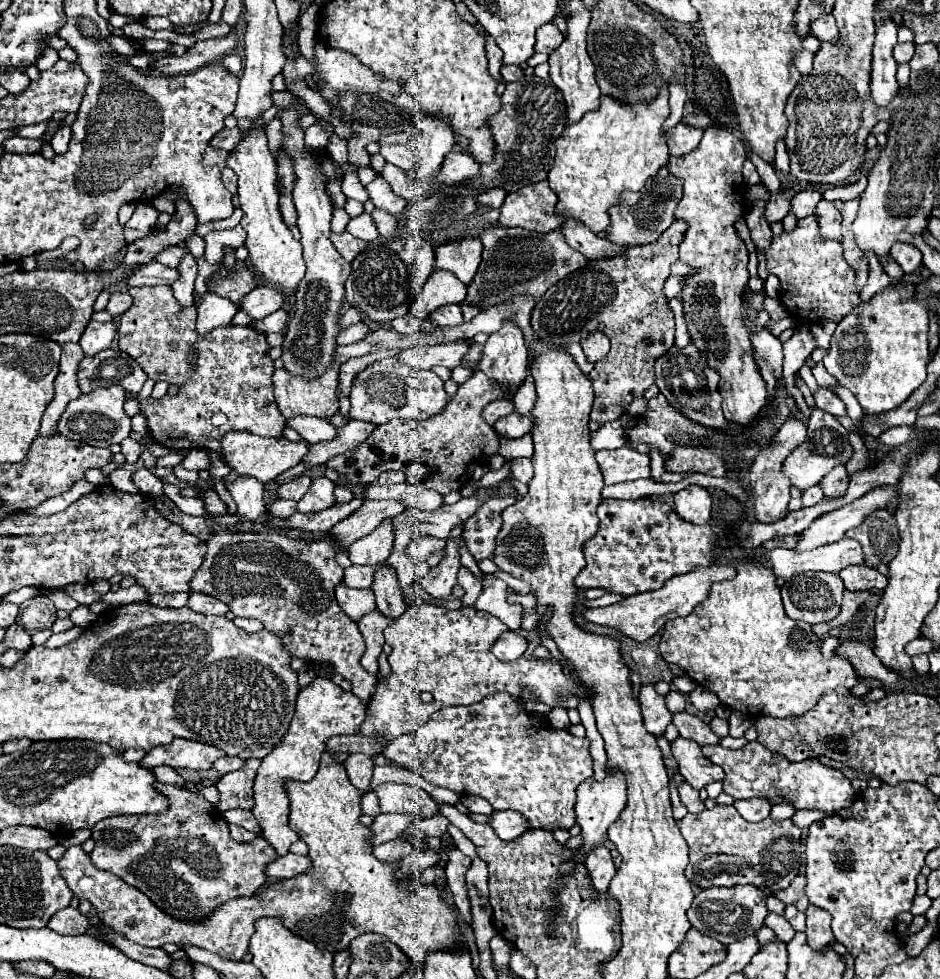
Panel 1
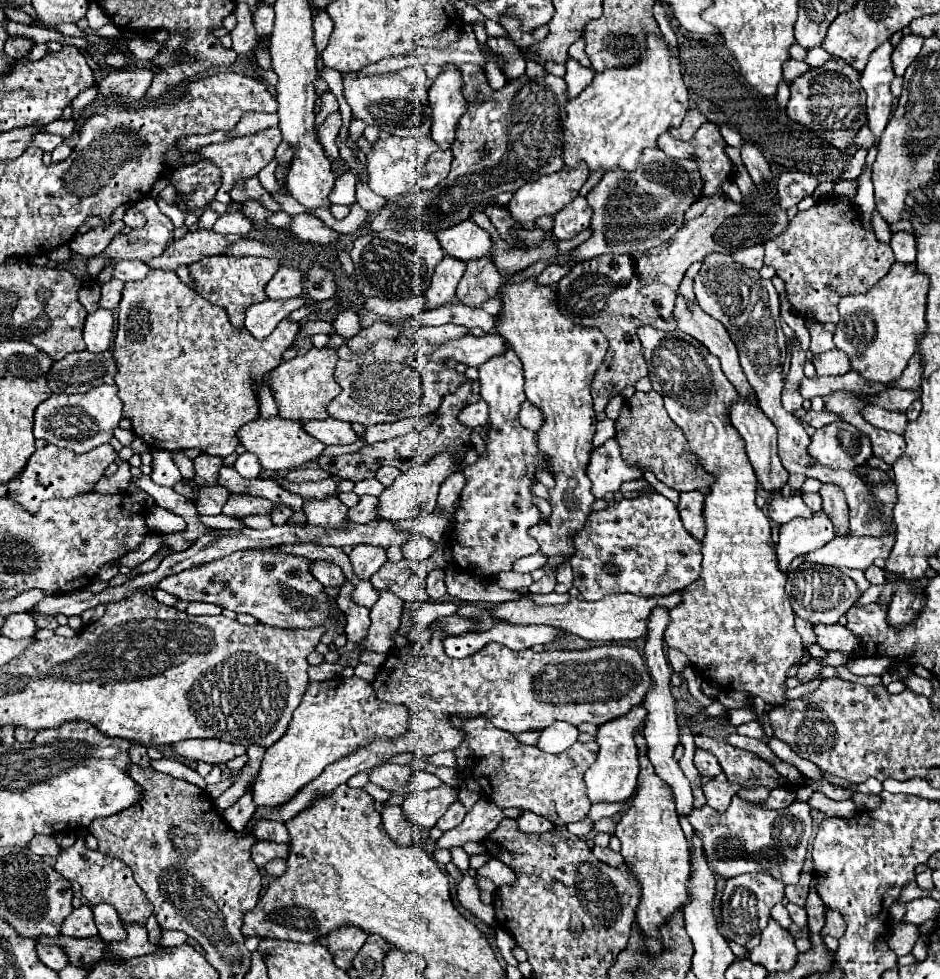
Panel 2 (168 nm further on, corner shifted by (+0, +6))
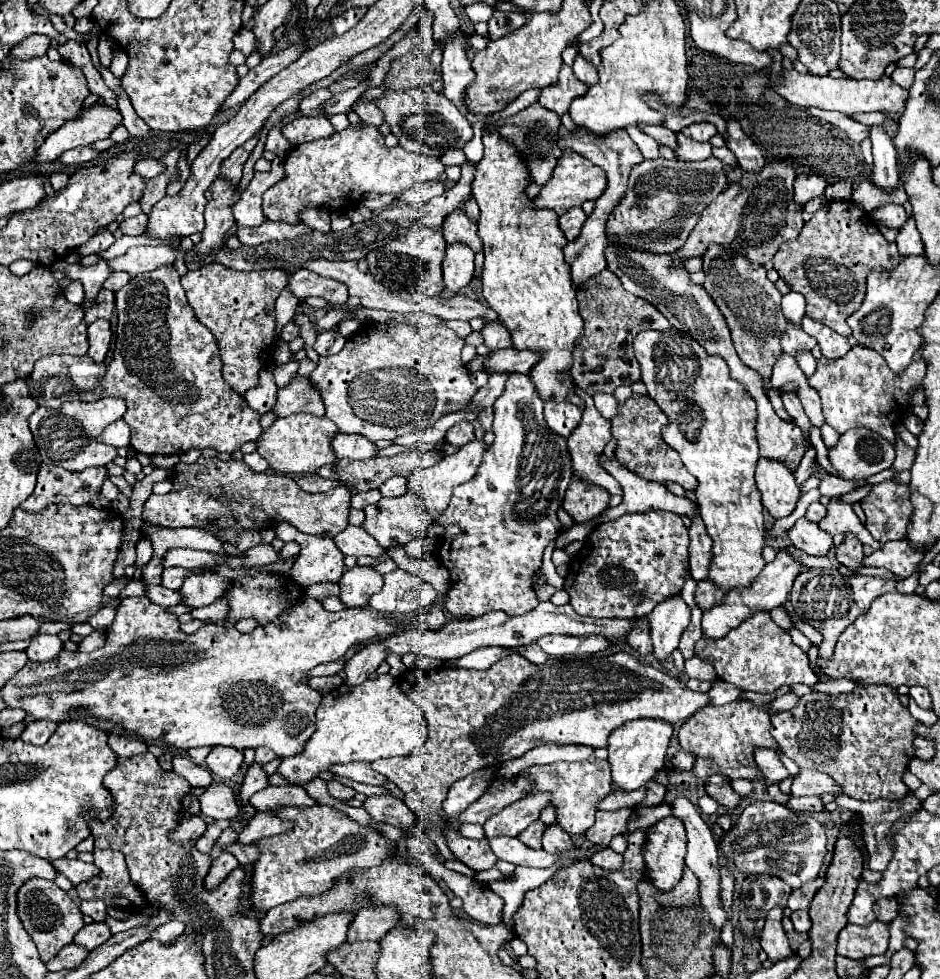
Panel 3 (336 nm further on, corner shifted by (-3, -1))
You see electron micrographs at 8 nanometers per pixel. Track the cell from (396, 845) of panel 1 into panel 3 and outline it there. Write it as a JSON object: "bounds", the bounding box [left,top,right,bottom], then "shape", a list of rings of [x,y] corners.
{"bounds":[363,796,415,830],"shape":[[[369,796],[363,802],[363,808],[373,820],[397,826],[401,830],[409,830],[415,822],[415,814],[409,810],[409,806],[393,796]]]}

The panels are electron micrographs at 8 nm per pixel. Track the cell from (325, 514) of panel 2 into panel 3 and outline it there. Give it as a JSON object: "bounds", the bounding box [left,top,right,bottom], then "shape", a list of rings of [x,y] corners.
{"bounds":[335,526,383,558],"shape":[[[347,526],[345,532],[335,536],[335,544],[337,548],[345,554],[345,556],[373,556],[379,558],[383,556],[383,548],[373,540],[373,536],[369,536],[363,528],[357,526]]]}

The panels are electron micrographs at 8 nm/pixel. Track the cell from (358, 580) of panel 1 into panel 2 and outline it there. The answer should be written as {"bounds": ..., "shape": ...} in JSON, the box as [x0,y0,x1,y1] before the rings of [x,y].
{"bounds":[370,559,430,601],"shape":[[[402,559],[402,561],[386,561],[372,577],[370,583],[374,589],[390,589],[404,601],[428,601],[426,593],[426,575],[430,569],[426,563],[418,563],[412,559]]]}

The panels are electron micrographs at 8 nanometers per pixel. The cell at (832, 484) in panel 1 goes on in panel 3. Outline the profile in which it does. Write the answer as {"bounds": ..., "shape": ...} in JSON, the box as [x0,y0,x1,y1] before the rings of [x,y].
{"bounds":[835,534,863,574],"shape":[[[855,534],[845,536],[845,542],[835,550],[835,558],[839,564],[849,568],[851,574],[857,574],[857,570],[863,568],[863,544],[855,538]]]}

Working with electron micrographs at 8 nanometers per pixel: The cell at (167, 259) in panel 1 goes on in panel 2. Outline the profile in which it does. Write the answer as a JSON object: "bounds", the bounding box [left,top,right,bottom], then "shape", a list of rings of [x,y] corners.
{"bounds":[88,197,174,277],"shape":[[[144,197],[142,201],[136,203],[136,207],[146,215],[146,219],[148,219],[146,225],[140,227],[140,229],[132,229],[132,231],[126,233],[126,235],[116,235],[116,237],[112,239],[112,243],[106,247],[104,253],[100,253],[100,255],[96,255],[96,257],[92,257],[92,259],[88,259],[88,273],[90,273],[92,277],[96,277],[96,275],[100,273],[100,269],[106,265],[108,259],[114,259],[114,261],[120,261],[120,259],[142,259],[142,261],[148,261],[148,259],[158,257],[158,255],[166,249],[166,245],[170,245],[170,243],[174,241],[174,237],[172,237],[174,225],[172,225],[172,221],[158,209],[158,205],[156,205],[156,201],[154,201],[152,197]]]}

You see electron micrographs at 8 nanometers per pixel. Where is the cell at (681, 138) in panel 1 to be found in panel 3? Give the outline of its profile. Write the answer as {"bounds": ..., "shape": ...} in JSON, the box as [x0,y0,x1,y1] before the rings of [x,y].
{"bounds":[681,122,717,142],"shape":[[[697,122],[697,124],[691,124],[691,126],[683,128],[681,132],[683,132],[685,136],[697,140],[697,142],[709,142],[709,140],[717,134],[717,128],[715,128],[715,124],[711,124],[711,122]]]}

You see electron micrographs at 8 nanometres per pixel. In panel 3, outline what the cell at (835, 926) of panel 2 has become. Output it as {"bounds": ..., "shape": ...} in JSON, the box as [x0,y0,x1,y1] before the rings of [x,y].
{"bounds":[837,922,889,960],"shape":[[[873,922],[869,926],[847,924],[839,934],[837,952],[853,960],[865,960],[875,954],[885,954],[889,944],[889,928],[883,922]]]}

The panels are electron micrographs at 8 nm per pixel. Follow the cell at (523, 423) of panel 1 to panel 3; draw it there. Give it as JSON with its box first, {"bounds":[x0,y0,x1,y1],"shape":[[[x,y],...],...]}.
{"bounds":[545,402,583,436],"shape":[[[545,402],[545,420],[559,436],[569,436],[581,422],[583,408],[571,402]]]}

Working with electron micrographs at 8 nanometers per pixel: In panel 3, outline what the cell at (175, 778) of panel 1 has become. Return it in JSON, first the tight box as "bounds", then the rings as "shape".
{"bounds":[109,734,147,758],"shape":[[[109,734],[109,746],[121,758],[137,756],[147,750],[147,744],[143,740],[135,738],[135,736],[121,736],[121,734]]]}

